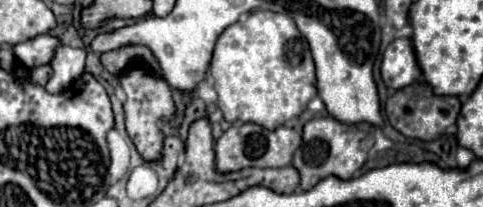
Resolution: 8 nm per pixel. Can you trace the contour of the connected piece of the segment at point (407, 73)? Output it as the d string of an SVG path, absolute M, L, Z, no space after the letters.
M407 38L393 40L383 54L381 78L387 88L401 90L413 84L421 76L421 70L415 60L415 52Z

